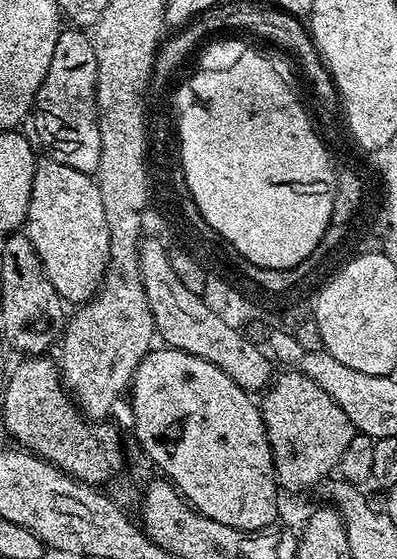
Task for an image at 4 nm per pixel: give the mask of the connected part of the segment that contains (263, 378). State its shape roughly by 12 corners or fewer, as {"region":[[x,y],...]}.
{"region":[[140,243],[159,340],[267,390],[270,357],[174,275],[165,243]]}

